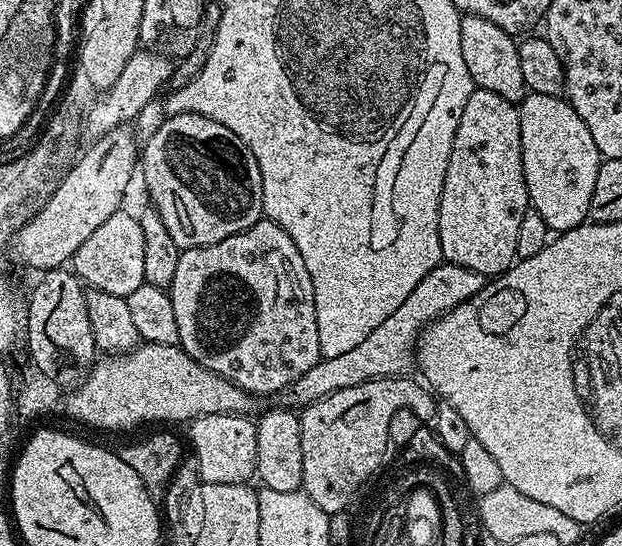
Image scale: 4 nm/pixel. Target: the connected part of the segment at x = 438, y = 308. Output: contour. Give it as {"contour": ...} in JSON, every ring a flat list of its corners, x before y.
{"contour":[[440,263,433,271,429,271,429,275,425,275,425,279,421,279,421,283,417,283,413,295,409,295,409,299,405,299,405,303,401,303,401,307,397,307,397,311,393,311,393,315,389,315,389,319,385,319,385,323,381,323,381,327,377,327,377,331,370,333,359,346,353,347,353,351,345,351,341,355,322,358,312,369,305,371,305,375,301,375,301,379,297,379,294,383,293,394,295,393,296,401,294,404,306,407,317,399,321,399,325,395,333,395,345,387,357,387,366,381,378,381,381,377,404,376,408,372,407,368,416,364,419,337,424,329,438,317,444,317,453,307,465,303,473,295,480,293,484,284,485,278,477,271,469,271,469,267]]}

